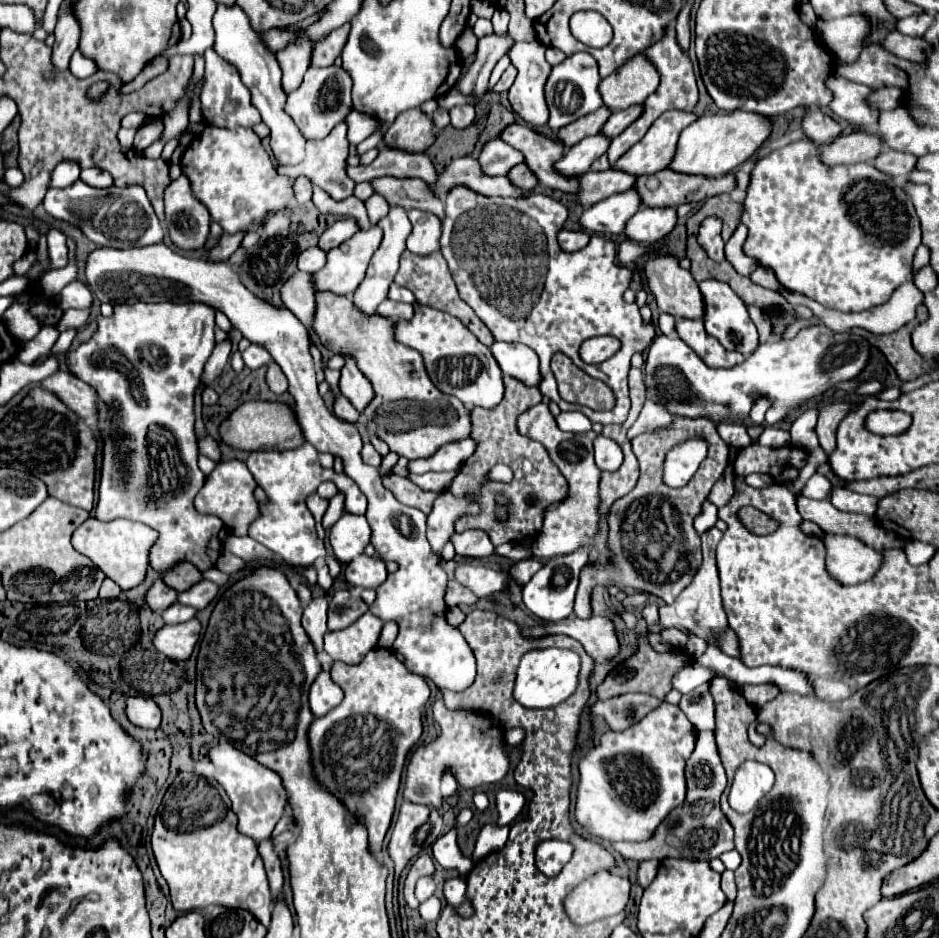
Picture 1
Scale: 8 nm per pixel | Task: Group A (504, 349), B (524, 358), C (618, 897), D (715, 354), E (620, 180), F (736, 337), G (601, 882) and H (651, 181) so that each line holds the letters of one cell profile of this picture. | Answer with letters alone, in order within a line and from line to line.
A B
C G
D
E
F
H

